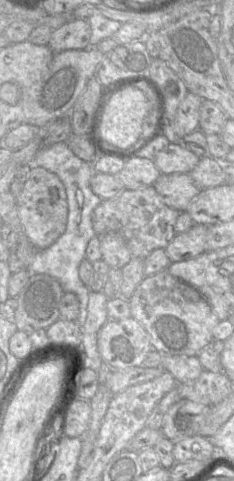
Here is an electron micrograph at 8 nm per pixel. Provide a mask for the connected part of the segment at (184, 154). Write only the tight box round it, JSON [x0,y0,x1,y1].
[153,144,200,174]

